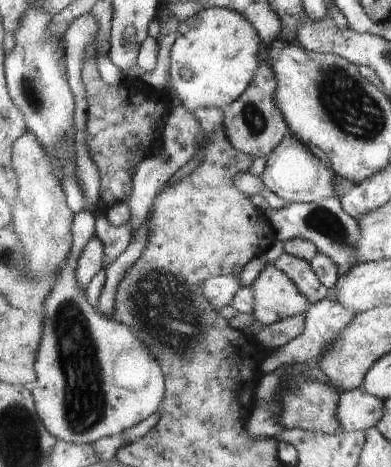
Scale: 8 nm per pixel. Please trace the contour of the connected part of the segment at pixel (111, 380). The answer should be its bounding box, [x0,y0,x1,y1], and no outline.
[30,211,166,445]

